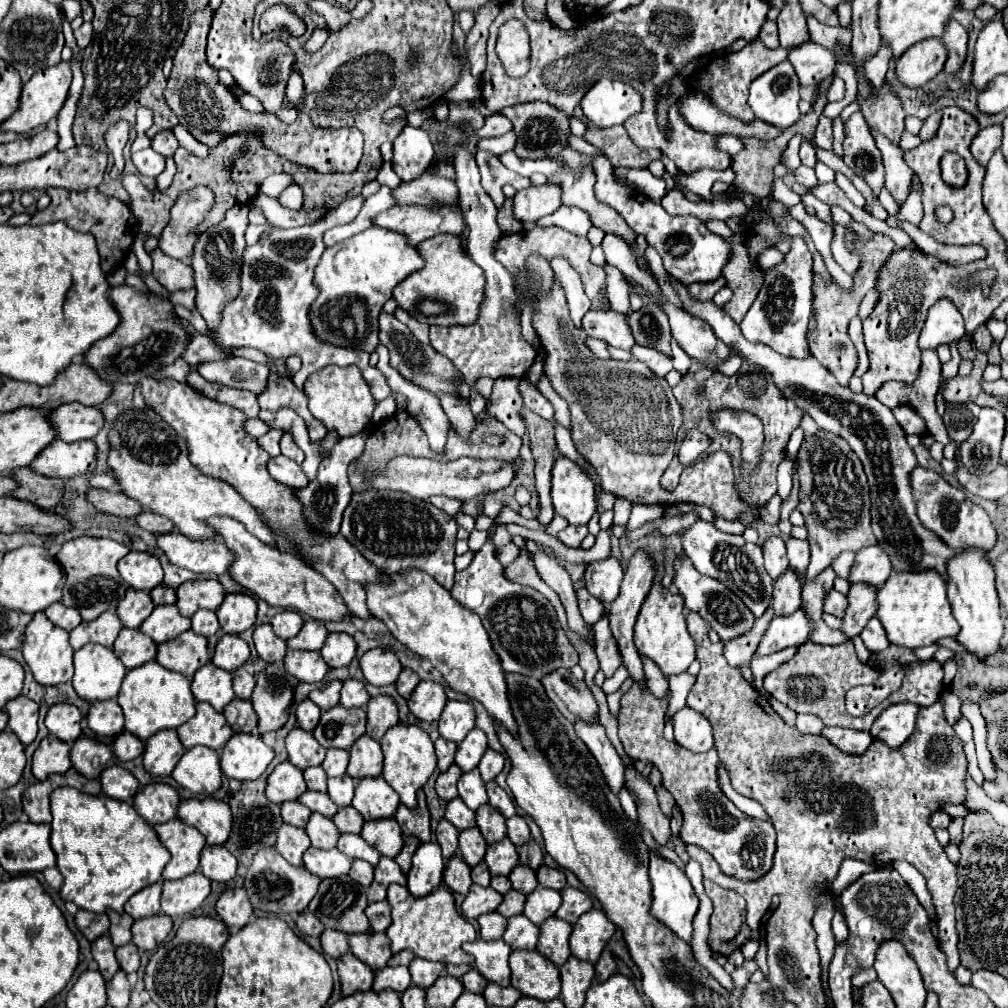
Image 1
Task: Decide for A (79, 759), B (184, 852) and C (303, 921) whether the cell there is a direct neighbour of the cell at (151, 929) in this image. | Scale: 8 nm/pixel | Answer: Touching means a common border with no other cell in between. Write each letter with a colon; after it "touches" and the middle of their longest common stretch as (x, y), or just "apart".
A: apart
B: apart
C: apart

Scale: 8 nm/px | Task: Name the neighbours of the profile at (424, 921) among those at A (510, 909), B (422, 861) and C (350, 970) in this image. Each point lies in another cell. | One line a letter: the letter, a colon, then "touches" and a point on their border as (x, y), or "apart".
A: apart
B: touches (421, 896)
C: apart

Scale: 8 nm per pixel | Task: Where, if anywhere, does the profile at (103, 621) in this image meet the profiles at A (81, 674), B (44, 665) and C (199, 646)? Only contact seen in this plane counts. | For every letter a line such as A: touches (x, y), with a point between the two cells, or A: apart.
A: touches (94, 643)
B: touches (69, 642)
C: apart

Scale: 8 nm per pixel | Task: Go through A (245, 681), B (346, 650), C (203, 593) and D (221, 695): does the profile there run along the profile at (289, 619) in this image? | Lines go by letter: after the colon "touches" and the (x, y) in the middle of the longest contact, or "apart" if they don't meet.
A: apart
B: apart
C: apart
D: apart

